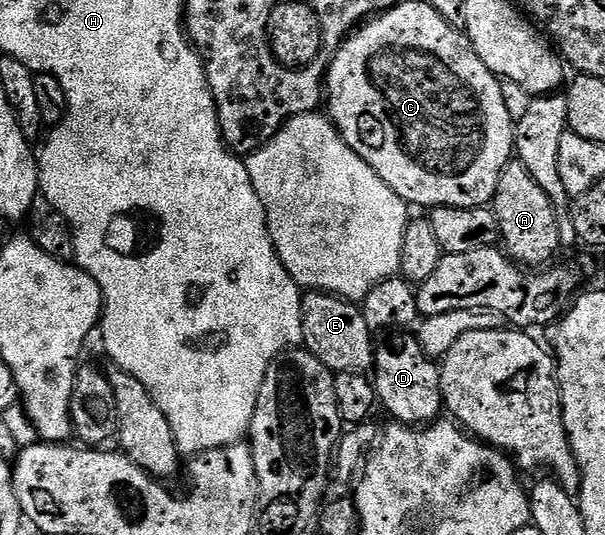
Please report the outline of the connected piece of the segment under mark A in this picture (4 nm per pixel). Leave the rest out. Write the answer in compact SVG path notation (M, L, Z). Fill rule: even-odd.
M519 162L511 163L500 179L494 197L494 211L500 223L500 239L509 256L521 266L548 266L553 263L552 255L561 251L559 222L554 205L542 187Z

